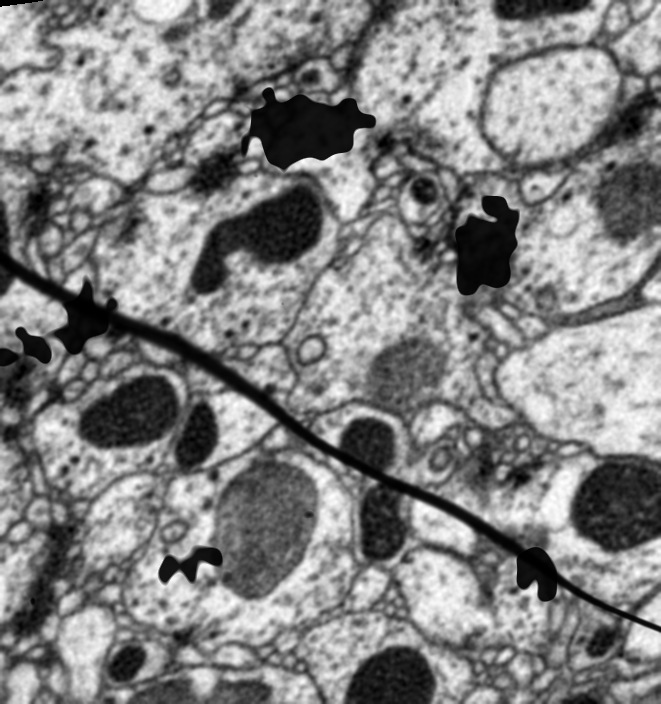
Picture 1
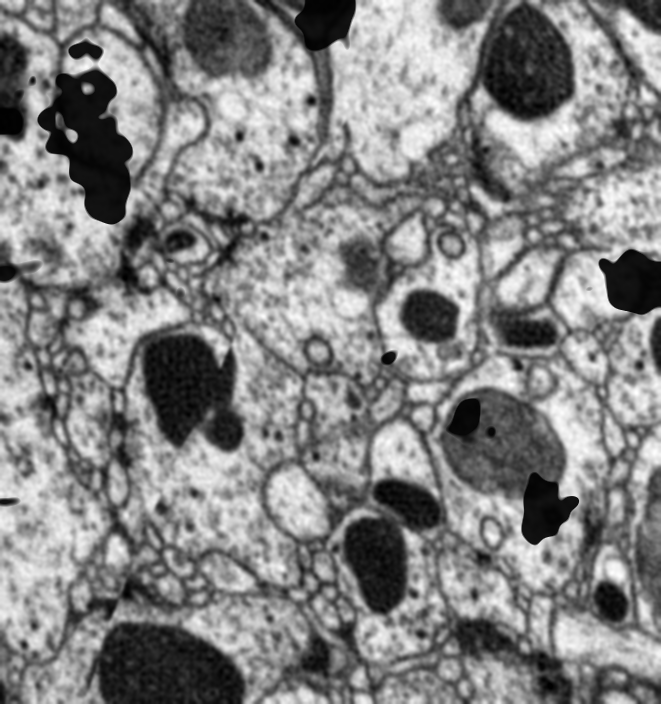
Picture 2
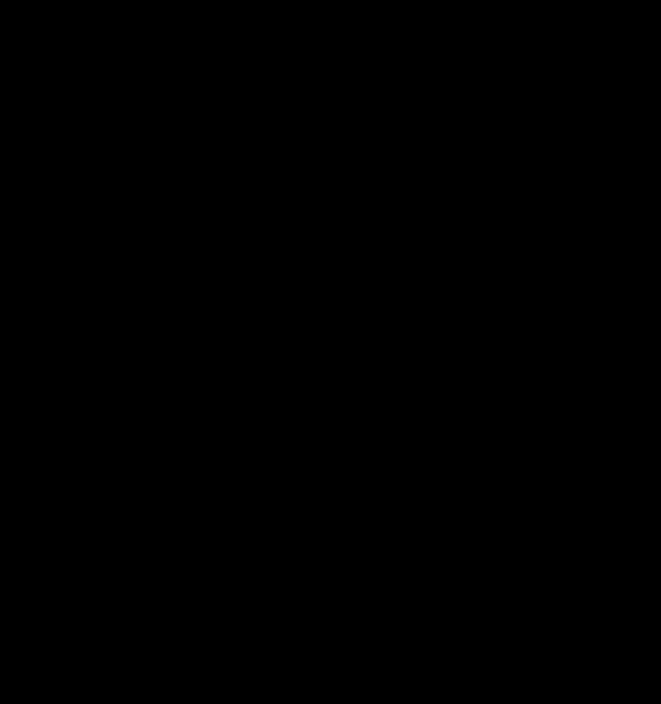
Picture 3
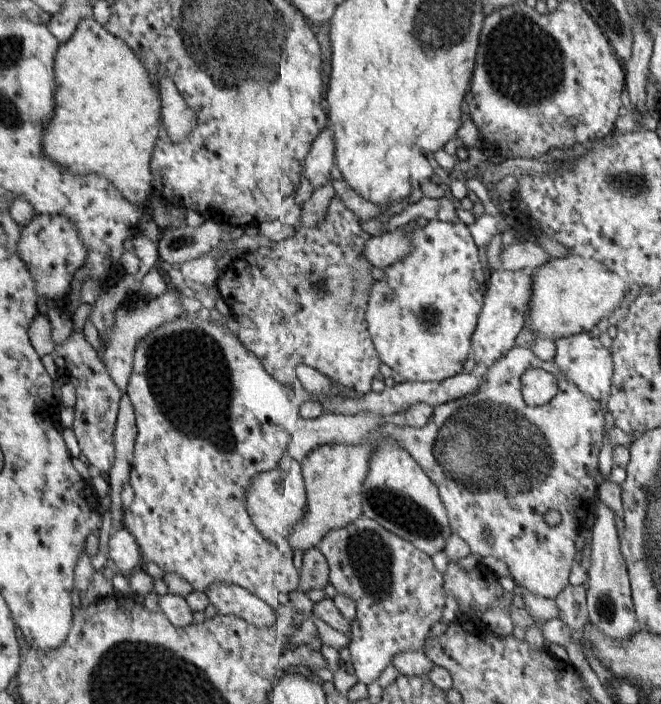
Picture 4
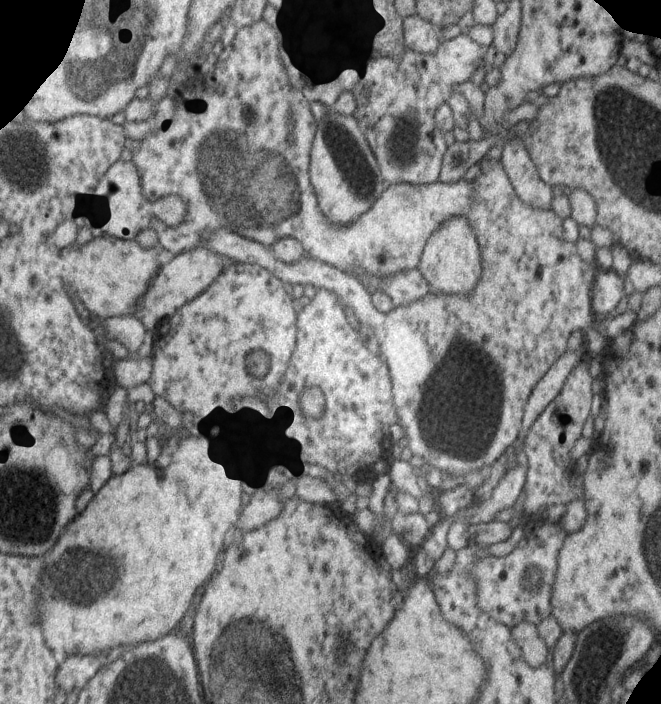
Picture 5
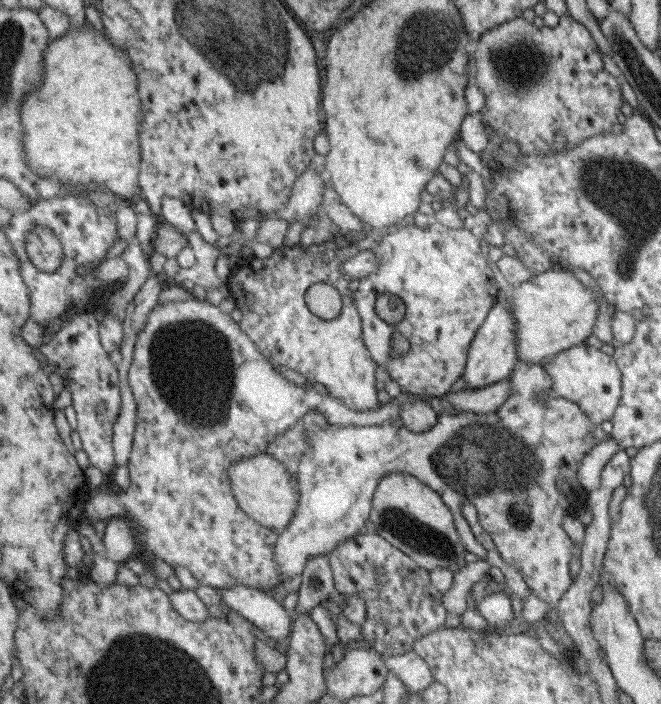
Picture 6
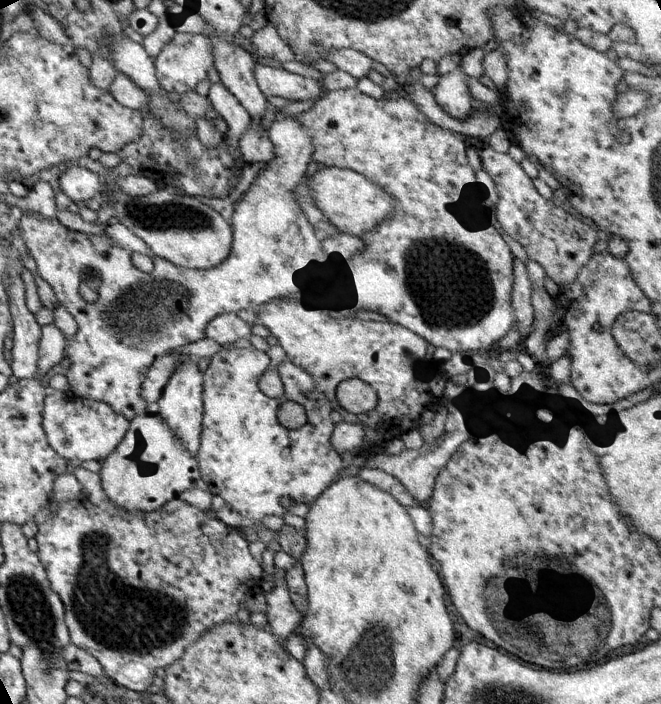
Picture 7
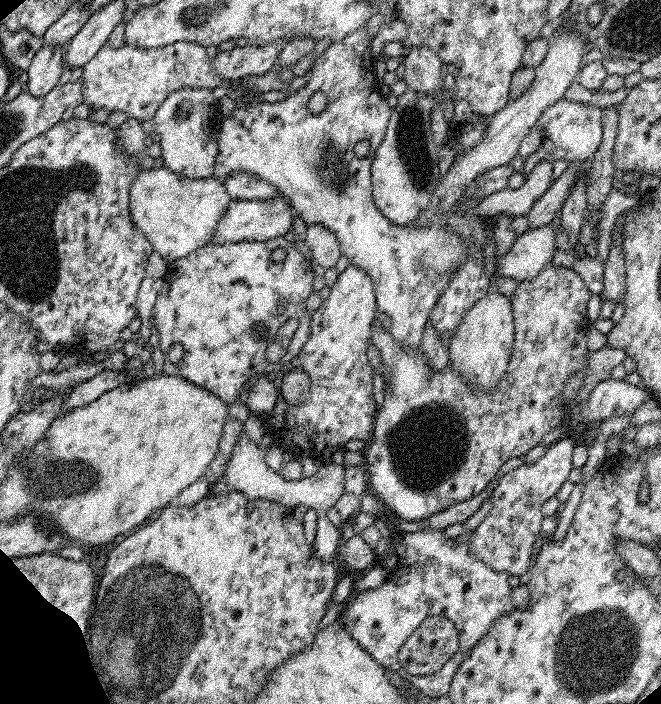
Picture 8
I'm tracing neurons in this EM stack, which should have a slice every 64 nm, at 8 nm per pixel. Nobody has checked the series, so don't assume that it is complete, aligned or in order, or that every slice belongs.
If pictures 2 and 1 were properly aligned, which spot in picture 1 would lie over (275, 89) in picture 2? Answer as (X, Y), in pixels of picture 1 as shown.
(587, 261)

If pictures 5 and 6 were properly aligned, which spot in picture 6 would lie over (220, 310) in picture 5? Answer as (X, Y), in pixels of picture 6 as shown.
(447, 334)

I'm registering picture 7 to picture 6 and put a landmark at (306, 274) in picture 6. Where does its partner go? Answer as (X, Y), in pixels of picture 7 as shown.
(384, 414)

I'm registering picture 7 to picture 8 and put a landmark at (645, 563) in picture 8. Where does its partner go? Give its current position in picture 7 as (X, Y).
(622, 110)

